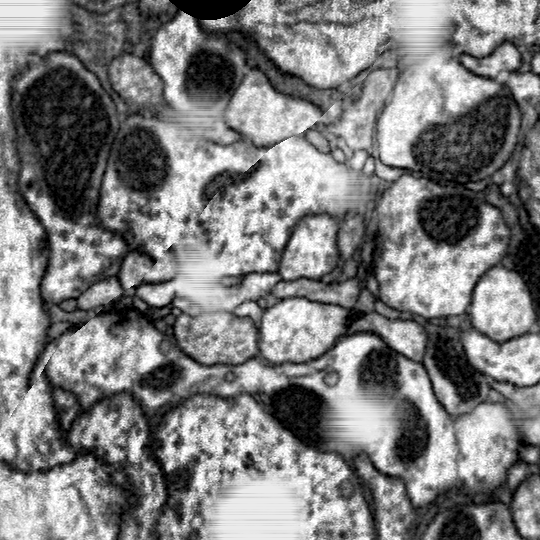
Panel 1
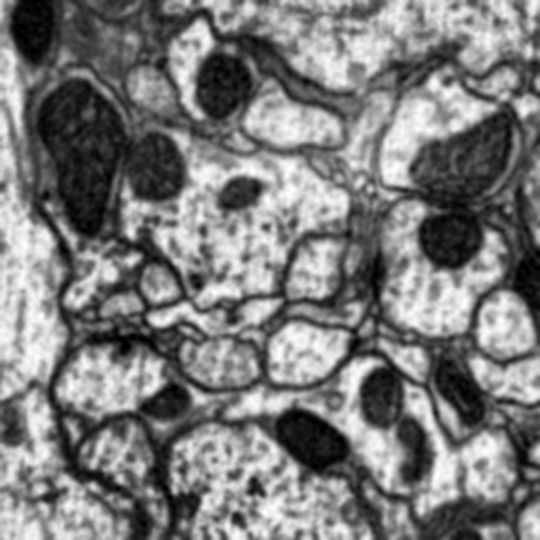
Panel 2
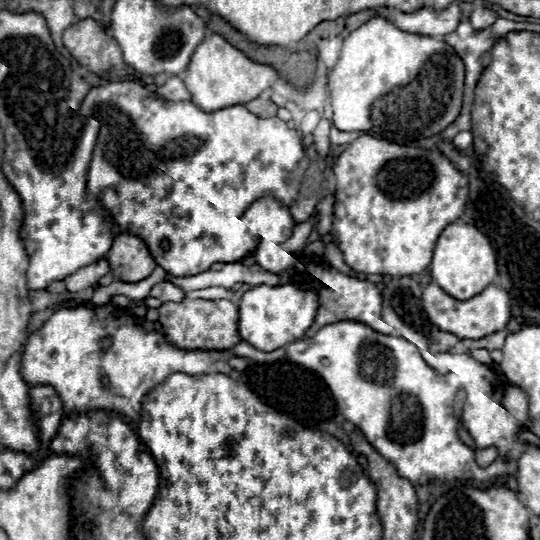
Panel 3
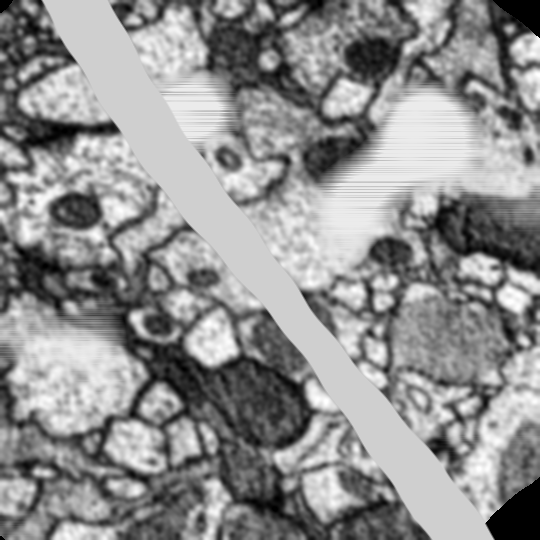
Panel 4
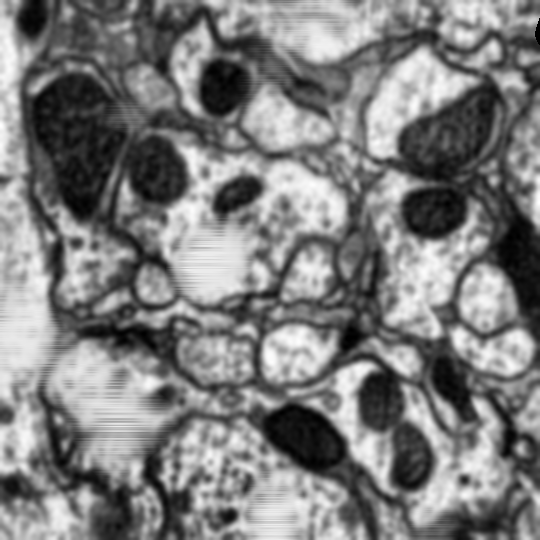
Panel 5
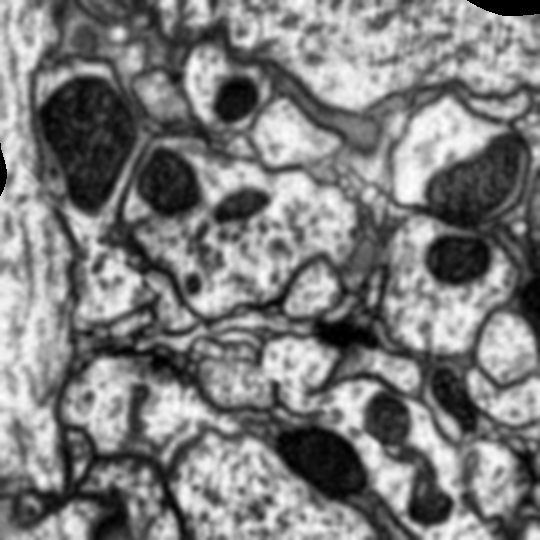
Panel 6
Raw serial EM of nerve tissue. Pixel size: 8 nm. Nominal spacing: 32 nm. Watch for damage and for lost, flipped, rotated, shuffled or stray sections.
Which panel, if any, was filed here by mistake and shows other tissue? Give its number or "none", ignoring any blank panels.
4

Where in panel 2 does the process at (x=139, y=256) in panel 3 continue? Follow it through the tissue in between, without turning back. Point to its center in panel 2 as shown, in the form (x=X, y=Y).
(x=159, y=285)

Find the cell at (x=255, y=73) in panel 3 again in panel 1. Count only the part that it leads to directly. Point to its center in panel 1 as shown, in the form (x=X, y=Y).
(x=264, y=118)

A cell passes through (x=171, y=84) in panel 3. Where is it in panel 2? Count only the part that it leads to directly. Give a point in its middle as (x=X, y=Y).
(x=237, y=141)

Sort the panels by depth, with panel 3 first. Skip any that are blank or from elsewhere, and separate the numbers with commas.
3, 6, 5, 1, 2

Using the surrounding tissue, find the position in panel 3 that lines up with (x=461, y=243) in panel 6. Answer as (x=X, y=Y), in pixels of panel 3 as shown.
(x=406, y=161)

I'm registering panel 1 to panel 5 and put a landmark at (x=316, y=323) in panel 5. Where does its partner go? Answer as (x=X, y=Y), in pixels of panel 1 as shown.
(x=316, y=300)

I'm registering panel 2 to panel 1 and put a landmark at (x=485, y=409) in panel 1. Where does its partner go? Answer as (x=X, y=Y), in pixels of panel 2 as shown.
(x=489, y=430)

